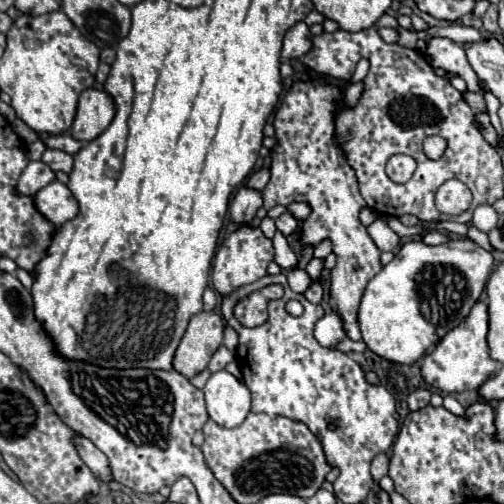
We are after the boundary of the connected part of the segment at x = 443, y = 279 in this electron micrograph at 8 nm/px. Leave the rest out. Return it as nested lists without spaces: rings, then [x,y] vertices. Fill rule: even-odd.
[[[451,239],[437,247],[427,247],[421,241],[401,245],[393,261],[367,283],[361,297],[357,319],[365,345],[393,363],[419,361],[429,347],[467,317],[479,301],[491,269],[491,253],[467,239]]]

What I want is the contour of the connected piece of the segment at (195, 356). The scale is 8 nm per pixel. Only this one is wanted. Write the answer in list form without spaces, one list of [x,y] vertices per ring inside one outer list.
[[[201,311],[193,315],[175,351],[173,369],[183,373],[187,379],[201,373],[207,367],[211,355],[223,343],[223,329],[225,323],[217,313]]]

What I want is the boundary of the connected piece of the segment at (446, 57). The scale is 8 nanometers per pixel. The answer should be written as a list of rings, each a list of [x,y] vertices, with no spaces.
[[[435,37],[429,41],[429,53],[425,53],[425,57],[433,67],[441,67],[441,69],[461,77],[467,83],[469,91],[475,91],[475,93],[481,91],[479,77],[475,77],[475,71],[471,69],[469,61],[465,57],[465,51],[459,43]]]

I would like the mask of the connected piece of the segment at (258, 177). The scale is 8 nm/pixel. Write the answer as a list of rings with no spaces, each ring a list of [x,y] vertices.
[[[261,169],[261,171],[255,171],[255,173],[249,177],[249,181],[247,181],[245,185],[247,185],[249,189],[263,191],[265,185],[267,185],[267,181],[269,181],[269,171],[267,171],[267,169]]]

